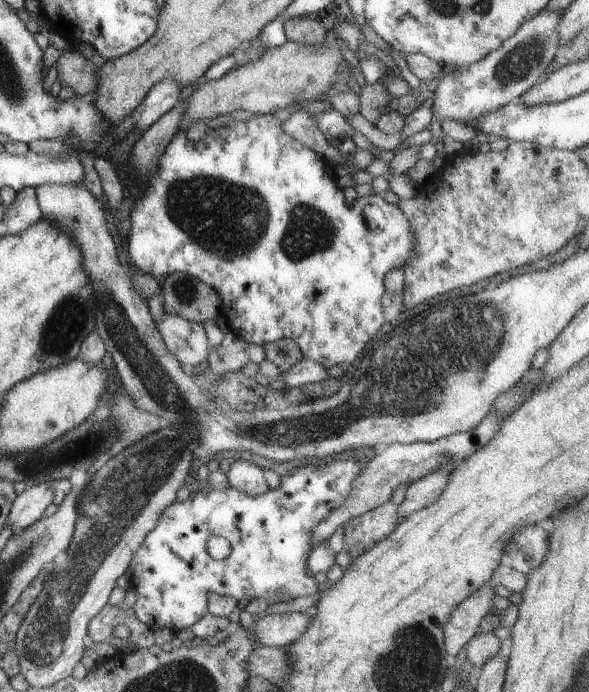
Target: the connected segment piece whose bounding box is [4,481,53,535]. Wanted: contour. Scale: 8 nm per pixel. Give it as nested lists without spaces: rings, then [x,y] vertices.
[[[50,482],[34,483],[15,497],[4,522],[4,527],[11,528],[12,535],[19,534],[41,518],[43,510],[52,502]]]

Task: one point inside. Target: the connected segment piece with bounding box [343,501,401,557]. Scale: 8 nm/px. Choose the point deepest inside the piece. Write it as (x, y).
(360, 533)

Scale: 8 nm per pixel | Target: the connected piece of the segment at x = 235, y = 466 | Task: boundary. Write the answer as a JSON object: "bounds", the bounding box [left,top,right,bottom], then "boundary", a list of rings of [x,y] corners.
{"bounds":[226,455,268,497],"boundary":[[[235,455],[233,457],[229,471],[226,473],[226,479],[230,486],[248,494],[250,497],[265,494],[268,489],[263,471],[249,461],[242,461]]]}

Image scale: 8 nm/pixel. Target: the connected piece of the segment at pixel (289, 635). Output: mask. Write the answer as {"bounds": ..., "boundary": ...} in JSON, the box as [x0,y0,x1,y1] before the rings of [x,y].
{"bounds":[237,610,309,647],"boundary":[[[243,610],[237,624],[252,630],[256,646],[280,647],[298,639],[309,623],[309,611],[272,613],[255,620]]]}

